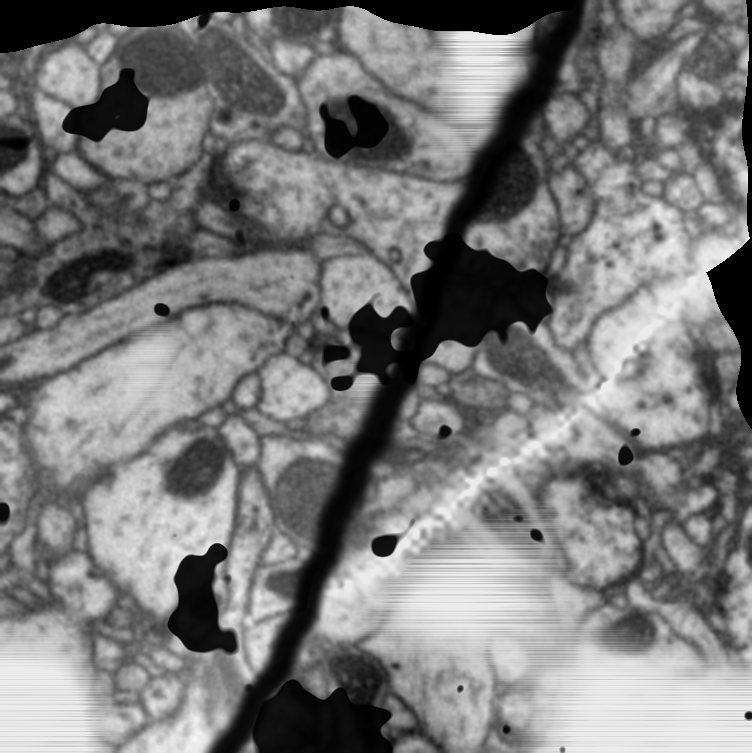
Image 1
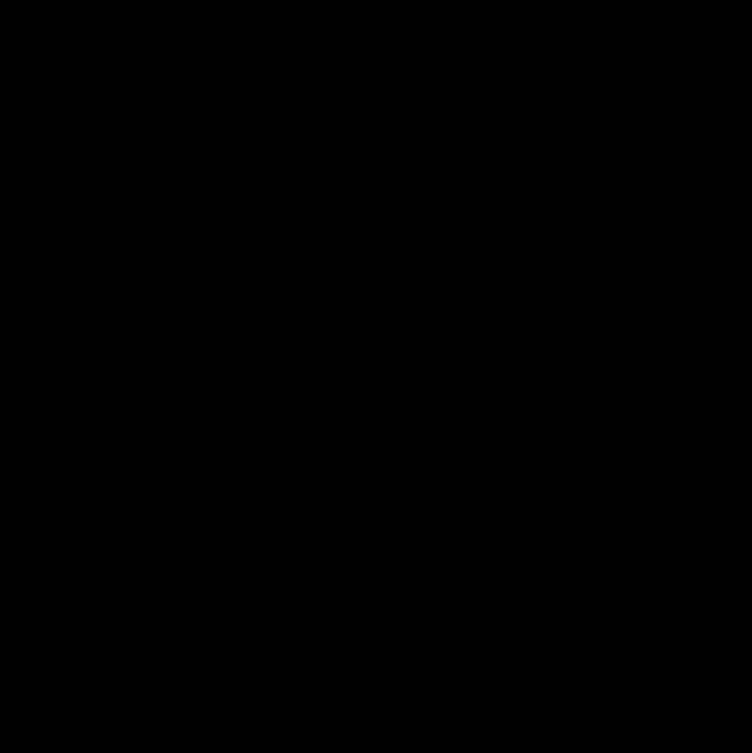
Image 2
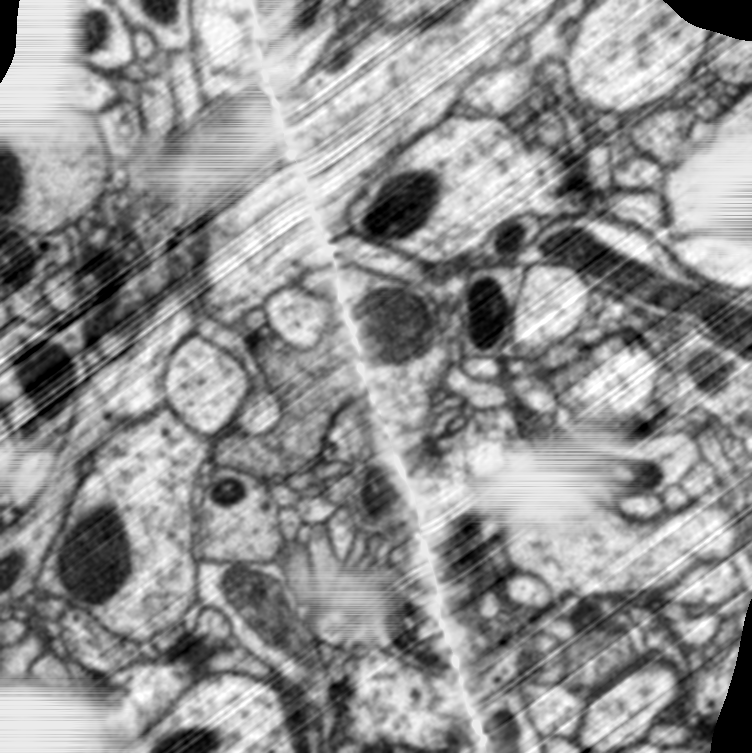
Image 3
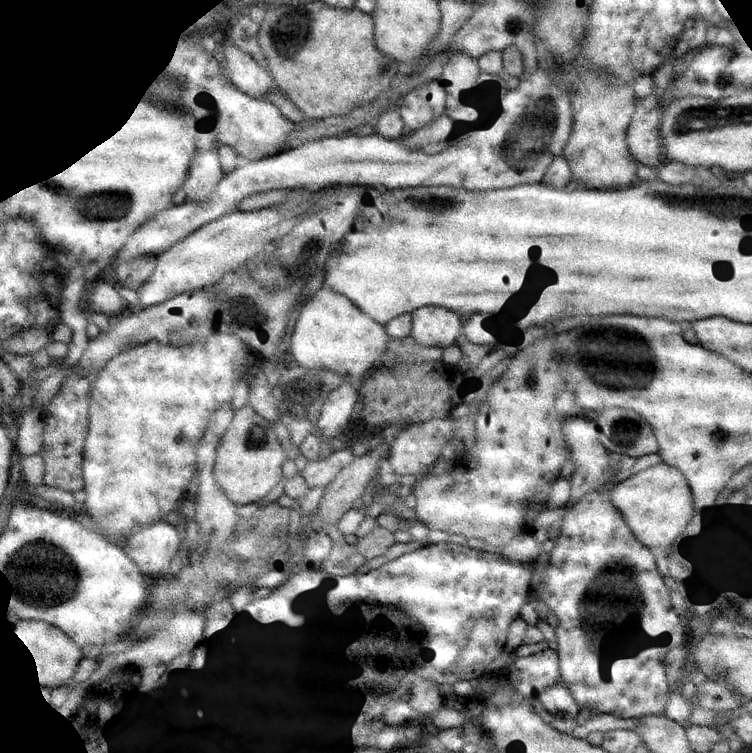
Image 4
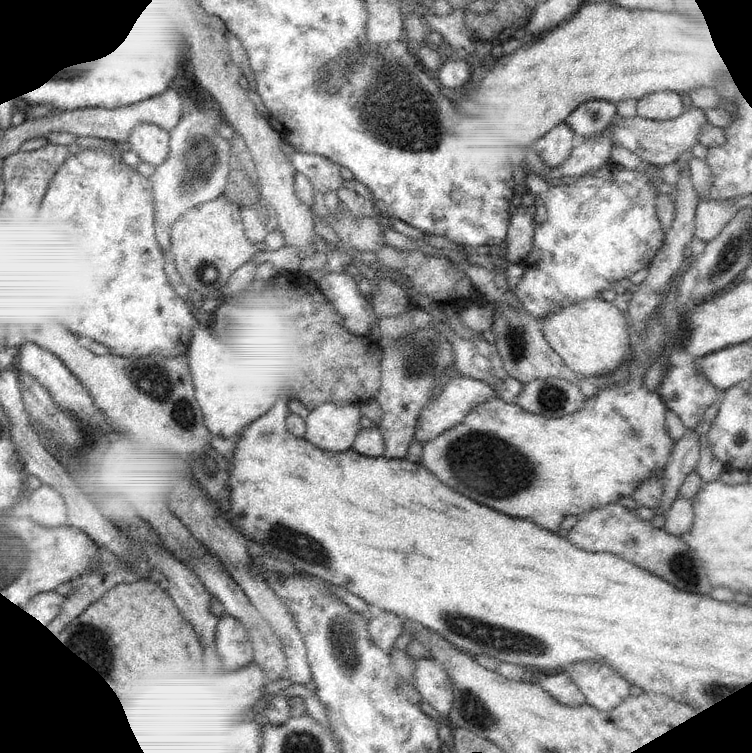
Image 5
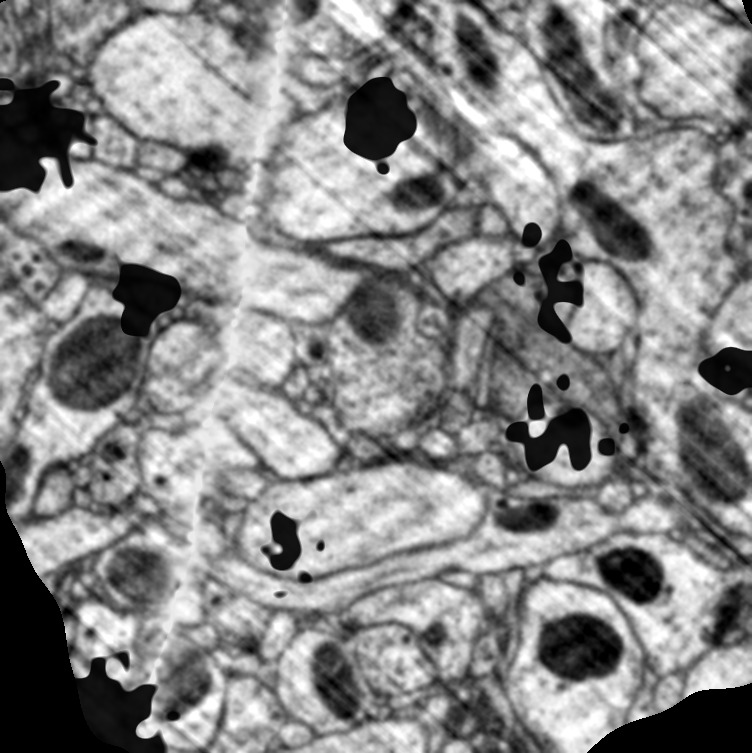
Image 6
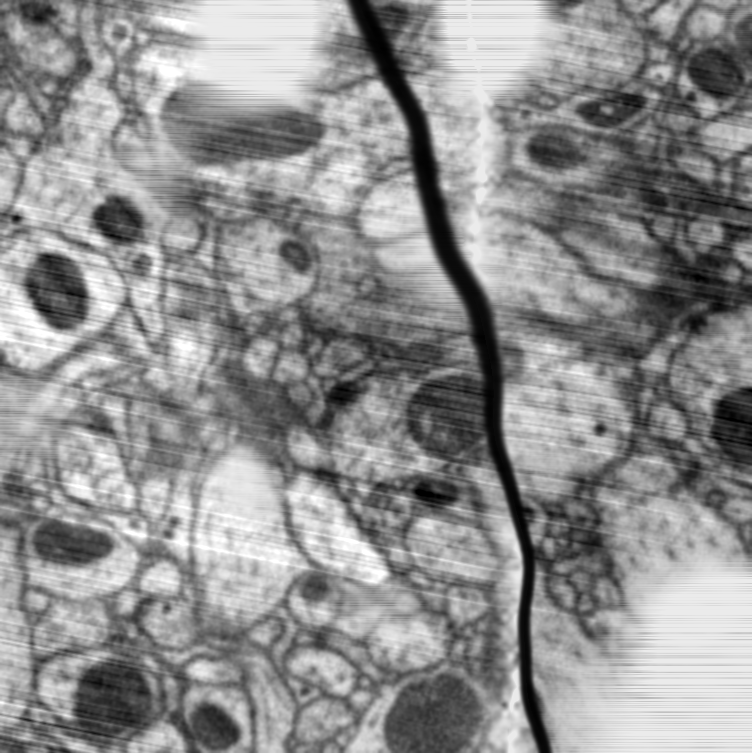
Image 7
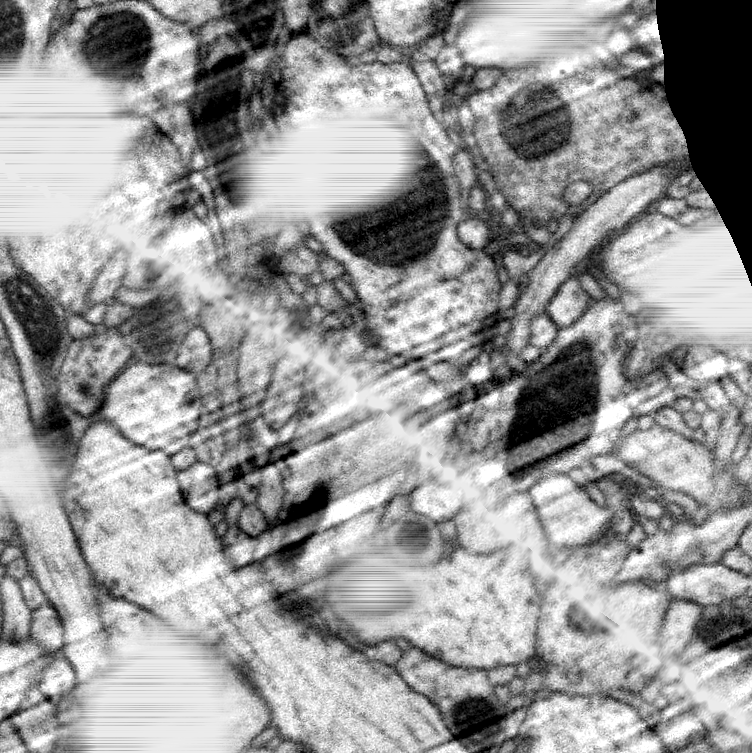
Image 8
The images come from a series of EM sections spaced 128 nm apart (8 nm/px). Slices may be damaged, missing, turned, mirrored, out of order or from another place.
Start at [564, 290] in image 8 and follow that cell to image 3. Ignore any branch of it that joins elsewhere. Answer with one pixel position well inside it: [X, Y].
[636, 507]

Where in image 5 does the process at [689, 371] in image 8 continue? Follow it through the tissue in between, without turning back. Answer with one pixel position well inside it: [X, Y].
[660, 144]

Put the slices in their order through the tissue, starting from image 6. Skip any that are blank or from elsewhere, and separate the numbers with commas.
6, 7, 1, 3, 5, 4, 8

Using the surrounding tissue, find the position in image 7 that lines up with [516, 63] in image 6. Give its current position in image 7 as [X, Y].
[623, 218]

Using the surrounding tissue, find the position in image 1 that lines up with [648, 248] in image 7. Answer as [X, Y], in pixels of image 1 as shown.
[59, 335]

